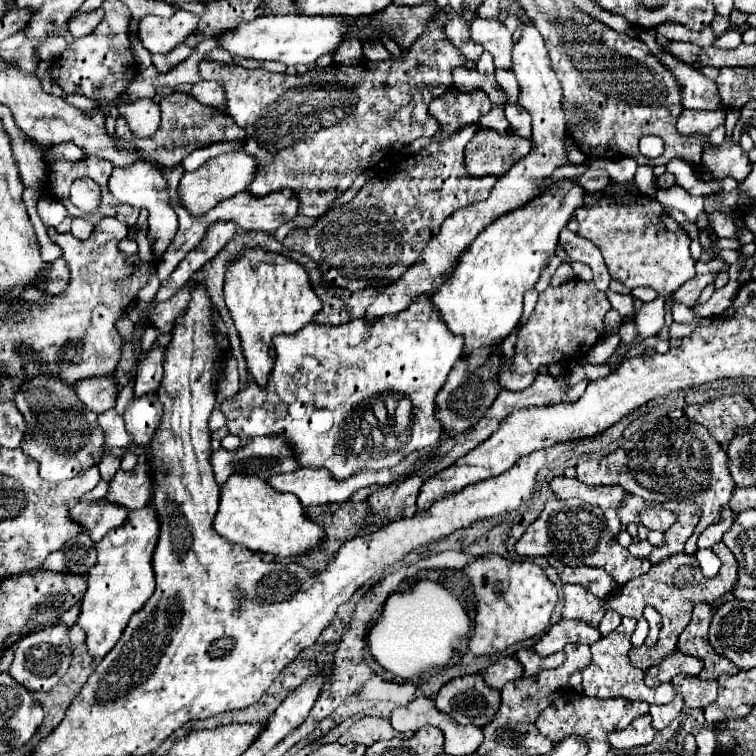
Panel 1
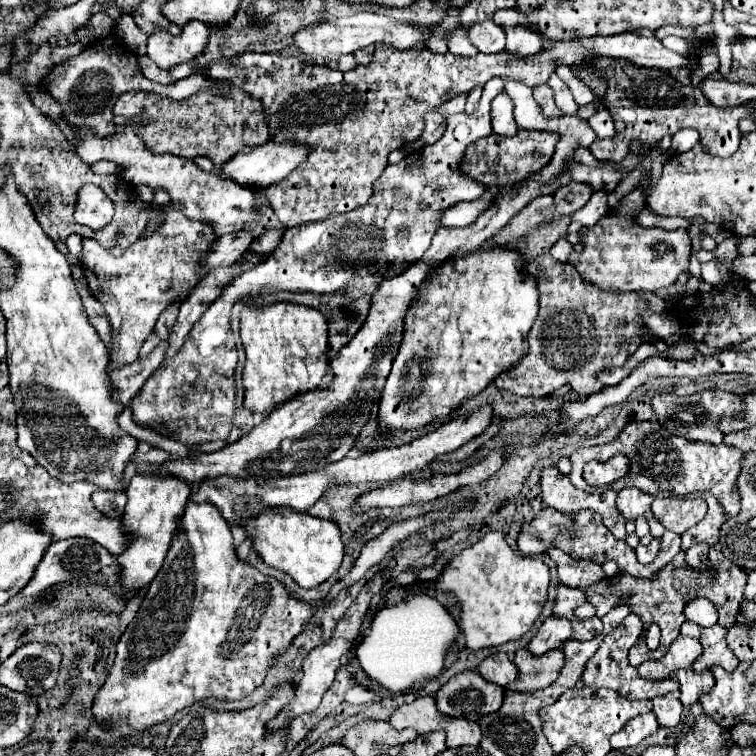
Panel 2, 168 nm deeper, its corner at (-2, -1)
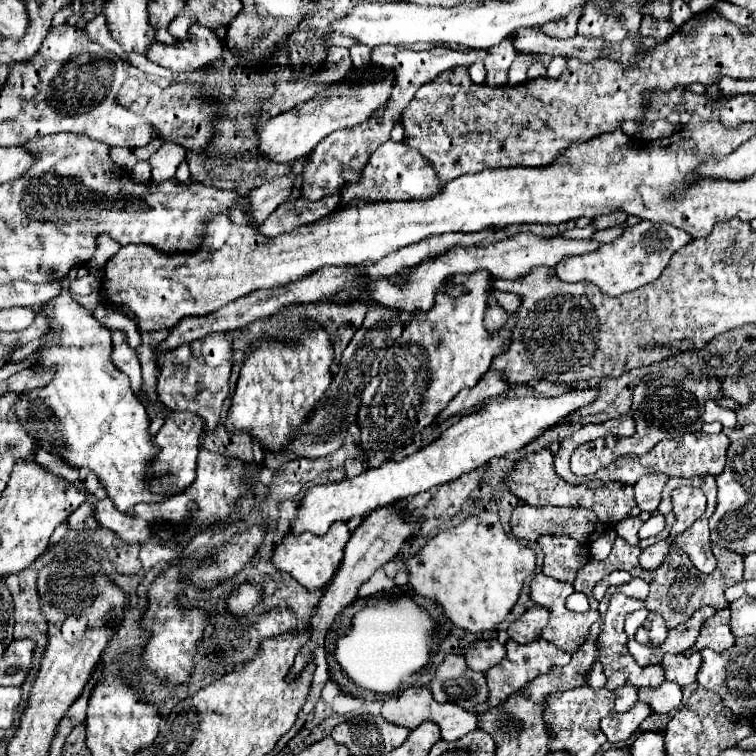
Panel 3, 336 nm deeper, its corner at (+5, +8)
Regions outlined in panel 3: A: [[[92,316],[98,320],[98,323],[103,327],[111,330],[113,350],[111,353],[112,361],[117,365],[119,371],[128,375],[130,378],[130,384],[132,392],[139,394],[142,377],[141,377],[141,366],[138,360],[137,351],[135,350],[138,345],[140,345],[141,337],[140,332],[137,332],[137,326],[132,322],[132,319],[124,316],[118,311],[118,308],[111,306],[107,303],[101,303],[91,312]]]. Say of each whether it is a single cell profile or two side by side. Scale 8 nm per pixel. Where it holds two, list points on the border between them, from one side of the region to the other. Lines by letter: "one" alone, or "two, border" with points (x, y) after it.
A: two, border (111, 330), (118, 329), (134, 348)

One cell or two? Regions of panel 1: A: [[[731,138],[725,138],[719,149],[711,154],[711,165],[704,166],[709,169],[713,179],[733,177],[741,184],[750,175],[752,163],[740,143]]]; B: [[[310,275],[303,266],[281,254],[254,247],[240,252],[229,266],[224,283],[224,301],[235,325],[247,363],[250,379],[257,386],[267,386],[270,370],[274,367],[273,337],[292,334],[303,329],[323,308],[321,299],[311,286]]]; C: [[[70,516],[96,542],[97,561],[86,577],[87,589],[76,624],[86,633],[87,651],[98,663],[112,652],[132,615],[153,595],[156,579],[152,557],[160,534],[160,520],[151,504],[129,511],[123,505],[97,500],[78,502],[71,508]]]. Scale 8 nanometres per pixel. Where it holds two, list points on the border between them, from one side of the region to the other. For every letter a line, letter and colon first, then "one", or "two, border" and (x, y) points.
A: one
B: one
C: two, border (128, 510), (123, 522), (109, 530), (96, 542)

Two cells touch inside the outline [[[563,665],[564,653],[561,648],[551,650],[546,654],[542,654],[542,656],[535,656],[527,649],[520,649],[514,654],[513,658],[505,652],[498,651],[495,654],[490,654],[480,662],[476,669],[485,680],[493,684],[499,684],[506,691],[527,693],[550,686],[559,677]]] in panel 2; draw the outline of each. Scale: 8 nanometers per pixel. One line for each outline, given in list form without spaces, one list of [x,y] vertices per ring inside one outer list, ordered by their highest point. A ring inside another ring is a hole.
[[[556,648],[535,656],[527,649],[520,649],[513,656],[513,661],[519,668],[519,678],[508,684],[506,691],[535,692],[547,688],[559,677],[564,665],[564,653]]]
[[[498,651],[490,654],[480,662],[476,669],[485,680],[499,684],[503,689],[519,678],[519,668],[515,665],[513,658],[505,652]]]

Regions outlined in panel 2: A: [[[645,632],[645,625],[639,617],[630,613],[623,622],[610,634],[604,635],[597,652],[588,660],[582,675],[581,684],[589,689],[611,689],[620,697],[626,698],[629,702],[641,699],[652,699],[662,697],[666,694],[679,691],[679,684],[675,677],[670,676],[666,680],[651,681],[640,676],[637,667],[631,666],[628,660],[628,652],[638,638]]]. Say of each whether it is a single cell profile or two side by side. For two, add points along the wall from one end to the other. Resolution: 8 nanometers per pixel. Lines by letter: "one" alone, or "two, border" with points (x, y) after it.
A: one

